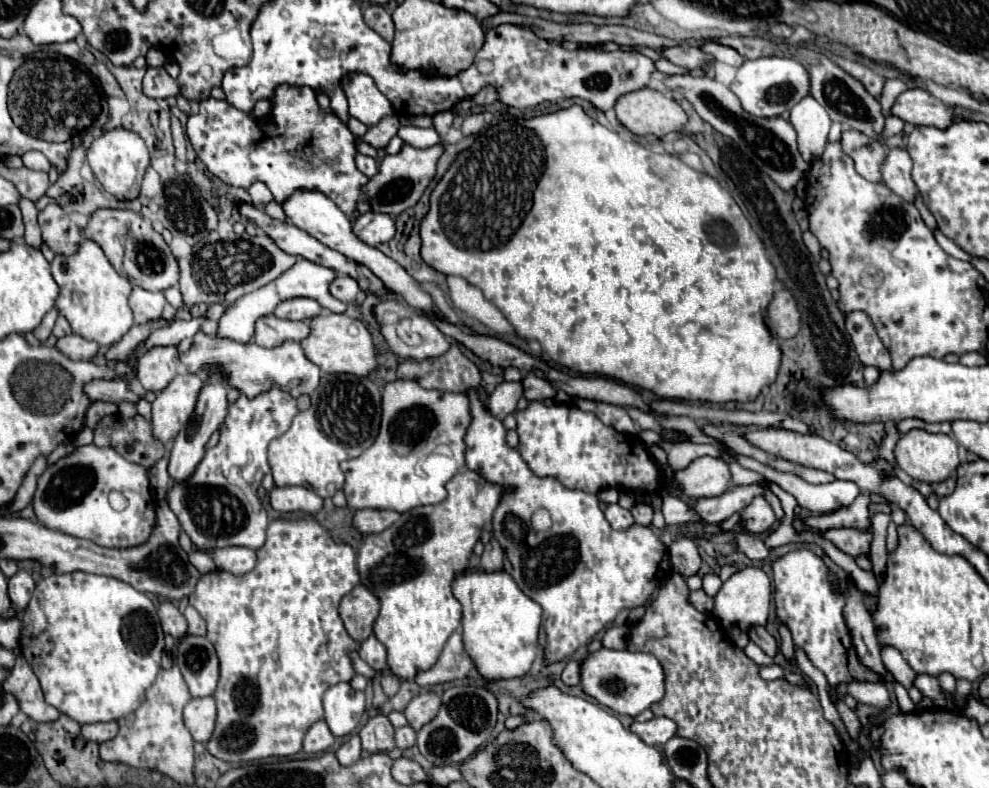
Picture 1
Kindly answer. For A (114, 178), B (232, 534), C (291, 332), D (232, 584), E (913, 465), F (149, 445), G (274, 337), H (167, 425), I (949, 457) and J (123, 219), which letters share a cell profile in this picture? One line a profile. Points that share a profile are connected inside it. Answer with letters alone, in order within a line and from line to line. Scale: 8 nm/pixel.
A
B
C G
D
E I
F
H
J

